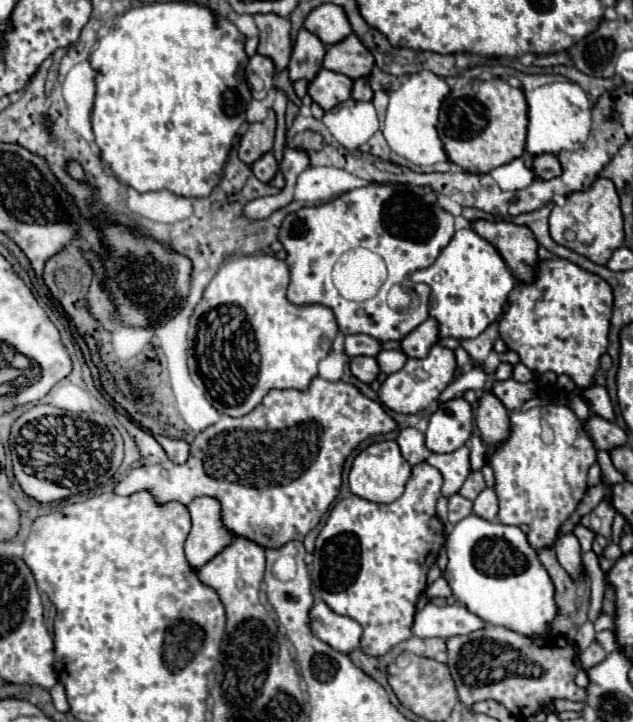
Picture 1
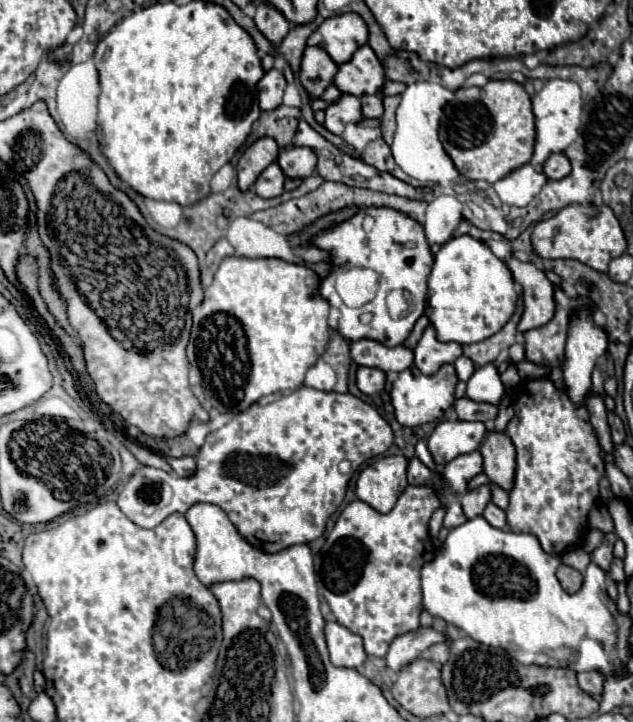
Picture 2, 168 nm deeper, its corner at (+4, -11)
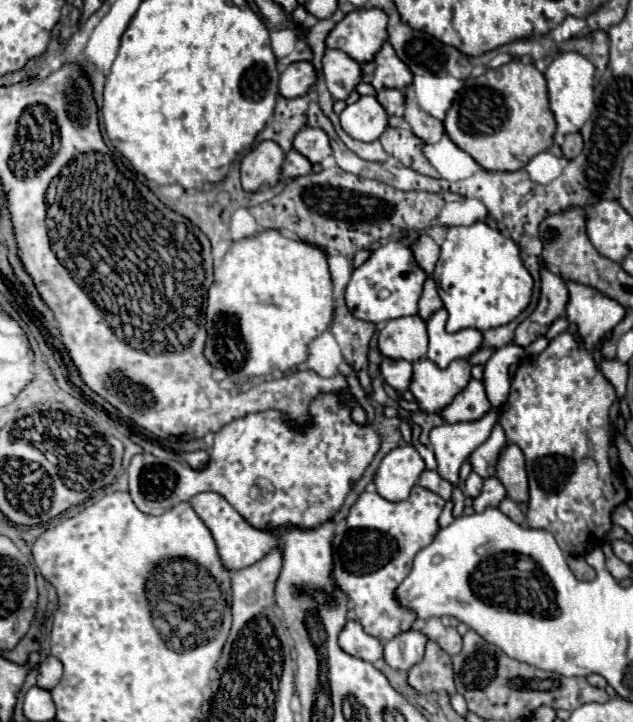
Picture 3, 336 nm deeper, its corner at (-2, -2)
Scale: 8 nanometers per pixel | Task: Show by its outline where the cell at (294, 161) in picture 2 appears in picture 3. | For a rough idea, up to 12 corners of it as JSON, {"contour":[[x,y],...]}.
{"contour":[[304,126],[294,148],[312,164],[332,154],[320,128]]}

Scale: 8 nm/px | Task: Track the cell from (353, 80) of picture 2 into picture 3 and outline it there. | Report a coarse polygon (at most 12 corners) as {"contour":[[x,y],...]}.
{"contour":[[388,42],[362,64],[362,82],[402,90],[412,74]]}

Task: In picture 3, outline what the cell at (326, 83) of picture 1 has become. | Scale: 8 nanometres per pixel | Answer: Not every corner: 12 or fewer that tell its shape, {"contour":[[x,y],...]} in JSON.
{"contour":[[360,96],[340,114],[344,132],[372,142],[388,126],[374,96]]}

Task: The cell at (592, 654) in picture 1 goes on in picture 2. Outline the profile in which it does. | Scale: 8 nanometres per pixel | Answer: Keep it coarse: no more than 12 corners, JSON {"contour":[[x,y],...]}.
{"contour":[[596,671],[578,673],[578,685],[592,697],[602,695],[604,677]]}

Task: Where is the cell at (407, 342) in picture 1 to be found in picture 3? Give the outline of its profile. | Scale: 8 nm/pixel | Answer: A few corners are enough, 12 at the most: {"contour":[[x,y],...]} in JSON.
{"contour":[[446,310],[426,322],[426,356],[438,368],[468,358],[482,344],[474,328],[448,334]]}

